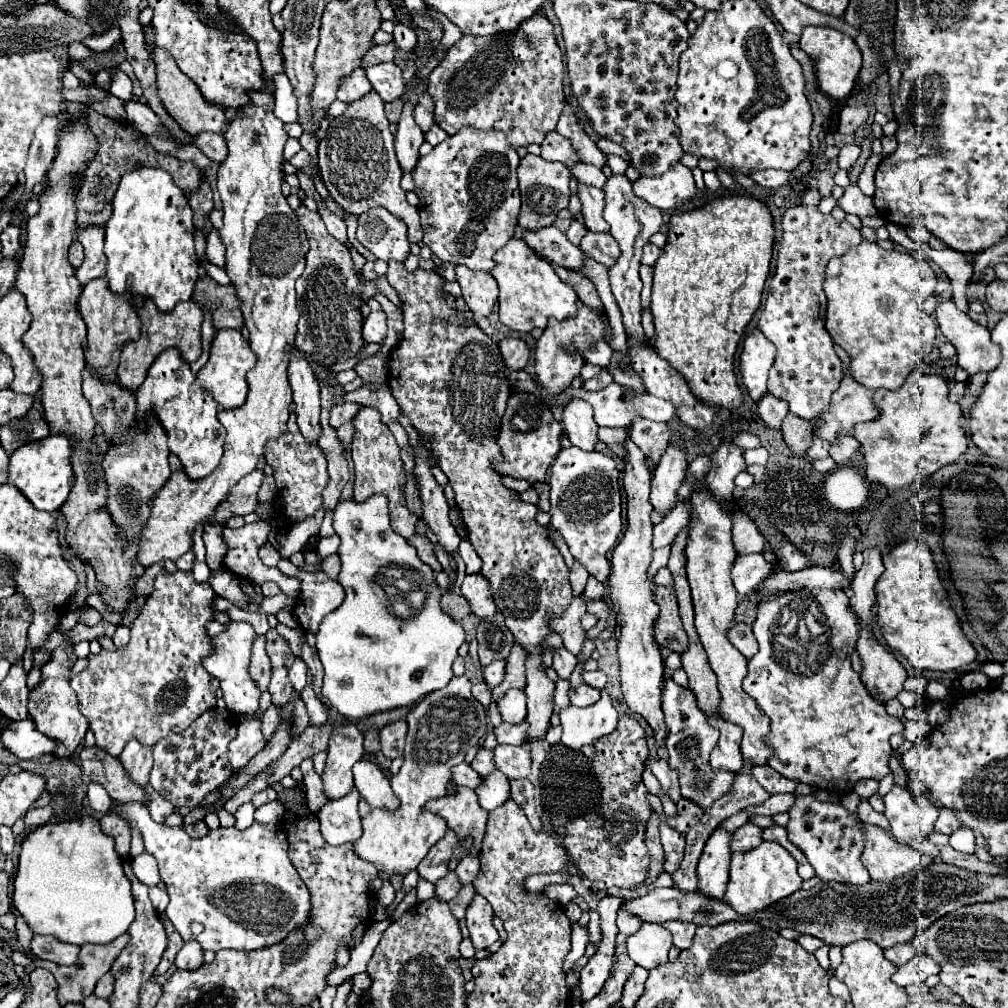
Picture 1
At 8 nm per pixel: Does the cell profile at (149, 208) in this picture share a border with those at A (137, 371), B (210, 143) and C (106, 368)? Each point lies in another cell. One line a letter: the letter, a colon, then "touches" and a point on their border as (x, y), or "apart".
A: touches (164, 311)
B: apart
C: touches (114, 291)

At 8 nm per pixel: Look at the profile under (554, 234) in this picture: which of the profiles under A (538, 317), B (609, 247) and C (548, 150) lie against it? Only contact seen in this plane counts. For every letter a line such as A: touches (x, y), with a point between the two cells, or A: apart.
A: touches (535, 253)
B: touches (581, 250)
C: apart

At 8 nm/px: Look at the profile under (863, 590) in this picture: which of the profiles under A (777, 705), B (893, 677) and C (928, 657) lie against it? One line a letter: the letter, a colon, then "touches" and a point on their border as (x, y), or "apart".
A: touches (852, 611)
B: touches (865, 626)
C: touches (876, 581)

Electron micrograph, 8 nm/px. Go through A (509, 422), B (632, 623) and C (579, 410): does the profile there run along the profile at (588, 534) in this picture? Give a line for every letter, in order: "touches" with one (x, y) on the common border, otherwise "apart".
A: touches (555, 459)
B: touches (610, 560)
C: touches (582, 449)

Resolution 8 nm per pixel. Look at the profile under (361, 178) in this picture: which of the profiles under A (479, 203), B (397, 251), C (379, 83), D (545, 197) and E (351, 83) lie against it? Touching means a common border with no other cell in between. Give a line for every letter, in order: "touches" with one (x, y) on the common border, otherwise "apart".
A: touches (420, 223)
B: touches (392, 216)
C: touches (378, 94)
D: apart
E: touches (360, 97)

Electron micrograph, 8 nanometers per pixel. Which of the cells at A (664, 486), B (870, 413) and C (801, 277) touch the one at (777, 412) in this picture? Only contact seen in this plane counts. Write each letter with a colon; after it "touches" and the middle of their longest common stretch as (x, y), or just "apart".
A: apart
B: apart
C: touches (779, 399)

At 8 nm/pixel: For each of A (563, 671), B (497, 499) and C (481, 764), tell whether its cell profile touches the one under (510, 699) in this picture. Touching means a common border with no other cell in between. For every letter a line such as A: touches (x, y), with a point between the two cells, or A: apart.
A: apart
B: touches (525, 704)
C: apart

